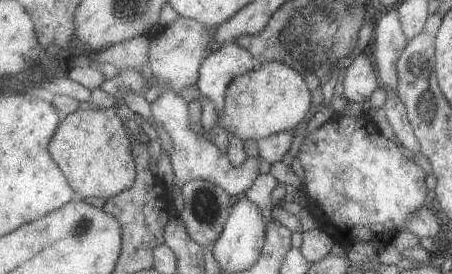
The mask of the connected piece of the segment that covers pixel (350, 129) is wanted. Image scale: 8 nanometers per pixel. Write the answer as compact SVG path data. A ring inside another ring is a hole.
M368 113L359 117L337 114L330 118L305 138L297 158L304 170L306 185L301 188L307 195L310 212L319 222L319 228L345 247L361 241L374 246L379 254L391 244L397 232L404 230L410 216L425 206L425 200L430 198L423 168L401 152L396 139L383 137Z

